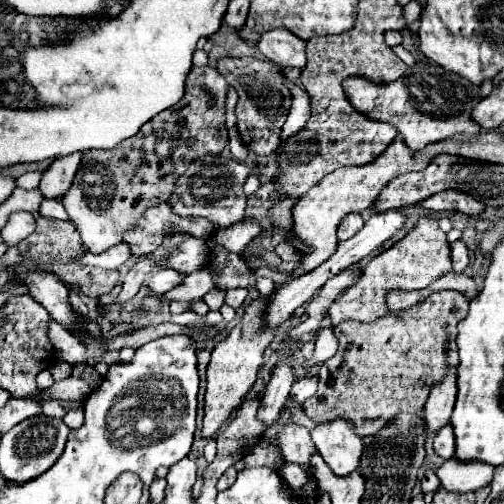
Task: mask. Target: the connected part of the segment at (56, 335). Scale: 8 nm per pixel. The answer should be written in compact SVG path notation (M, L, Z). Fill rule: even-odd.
M49 321L49 339L51 339L57 355L63 361L67 361L69 365L85 365L85 361L87 361L85 345L57 321Z

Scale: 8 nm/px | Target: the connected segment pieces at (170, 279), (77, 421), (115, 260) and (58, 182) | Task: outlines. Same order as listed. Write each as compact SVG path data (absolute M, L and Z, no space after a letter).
M163 269L163 271L157 271L151 275L149 279L149 289L151 293L155 295L165 295L167 291L171 291L173 287L179 287L181 285L181 273L175 271L175 269Z
M77 405L77 407L69 409L69 413L63 417L63 421L65 421L65 425L67 425L67 427L77 429L77 427L83 423L83 407L81 407L81 405Z
M122 242L117 247L111 247L109 251L101 253L101 255L83 253L81 257L77 257L77 263L91 265L91 267L101 267L101 269L119 269L131 257L132 254L129 246Z
M73 153L67 157L55 159L49 165L49 169L43 171L39 191L43 193L45 199L57 199L71 187L73 177L79 169L79 161L81 161L81 153Z

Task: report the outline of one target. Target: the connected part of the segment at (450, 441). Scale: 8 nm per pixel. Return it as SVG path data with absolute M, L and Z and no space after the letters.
M445 425L437 435L435 435L435 453L443 459L453 457L453 449L455 449L455 437L453 437L453 427Z

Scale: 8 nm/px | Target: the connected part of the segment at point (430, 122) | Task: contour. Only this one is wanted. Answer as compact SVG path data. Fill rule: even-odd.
M417 61L415 65L407 67L405 77L385 85L377 85L377 81L365 81L365 77L347 77L343 81L343 89L349 97L349 103L359 113L377 121L389 121L413 151L419 151L429 143L449 139L455 133L481 133L481 127L471 117L473 109L483 99L481 87L465 81L465 77L457 77L457 73L441 69L441 65L433 61Z

